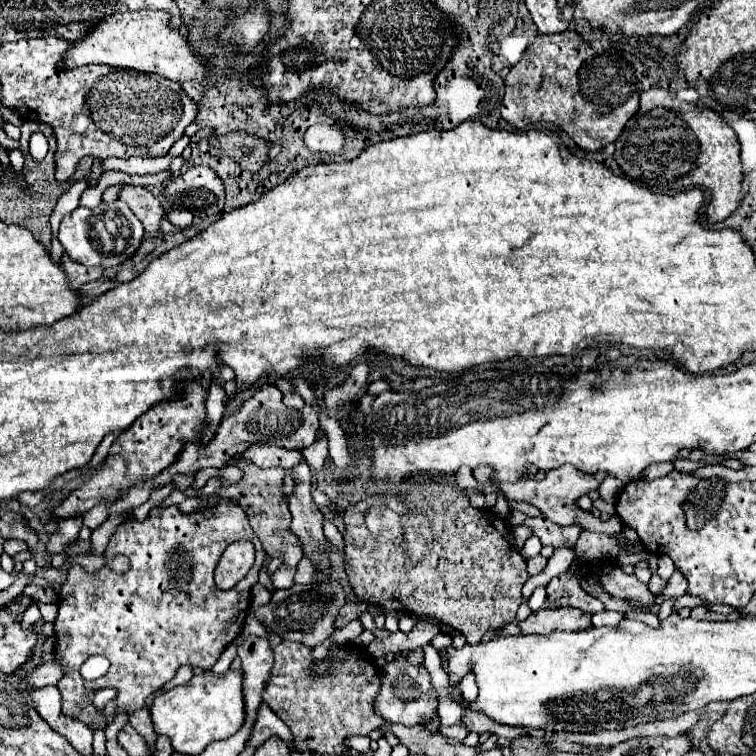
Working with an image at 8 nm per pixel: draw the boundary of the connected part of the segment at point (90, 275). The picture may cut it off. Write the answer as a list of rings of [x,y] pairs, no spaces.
[[[67,255],[61,257],[59,265],[63,267],[63,271],[67,273],[67,283],[69,283],[69,289],[79,289],[81,285],[89,283],[89,281],[95,281],[103,275],[103,267],[85,267],[85,265],[79,265],[79,263],[73,263],[69,261]]]

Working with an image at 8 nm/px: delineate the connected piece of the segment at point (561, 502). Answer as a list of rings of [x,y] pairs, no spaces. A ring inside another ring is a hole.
[[[561,465],[553,471],[549,471],[545,475],[545,479],[541,481],[533,481],[533,479],[521,479],[515,483],[509,482],[497,482],[491,479],[491,473],[493,468],[489,466],[481,466],[475,471],[475,479],[482,485],[497,485],[507,503],[511,501],[523,501],[523,503],[529,503],[529,505],[535,505],[539,511],[543,511],[543,515],[555,523],[555,525],[579,525],[581,529],[585,531],[595,531],[595,533],[607,533],[607,535],[615,535],[619,533],[623,527],[621,525],[609,525],[609,523],[603,523],[601,519],[593,517],[593,515],[585,515],[585,511],[581,511],[575,501],[581,497],[581,495],[587,495],[591,491],[599,491],[599,481],[593,477],[593,475],[585,475],[583,471],[577,471],[577,467],[573,465]],[[483,471],[483,473],[481,473]]]

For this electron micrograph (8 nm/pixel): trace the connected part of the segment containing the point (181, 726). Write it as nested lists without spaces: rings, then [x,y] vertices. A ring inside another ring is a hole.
[[[231,669],[223,677],[215,673],[193,675],[187,685],[173,687],[171,691],[155,699],[151,707],[151,721],[155,733],[169,737],[173,751],[183,755],[197,755],[209,743],[235,735],[245,721],[241,683],[241,671]]]

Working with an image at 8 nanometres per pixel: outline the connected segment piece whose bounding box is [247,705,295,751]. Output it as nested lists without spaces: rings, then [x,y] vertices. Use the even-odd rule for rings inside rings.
[[[261,705],[259,707],[259,713],[257,713],[257,723],[253,727],[253,733],[251,733],[251,739],[247,745],[253,745],[253,747],[261,747],[269,737],[279,737],[283,739],[291,751],[295,751],[293,747],[293,737],[291,737],[291,731],[289,727],[269,709],[269,705]]]

